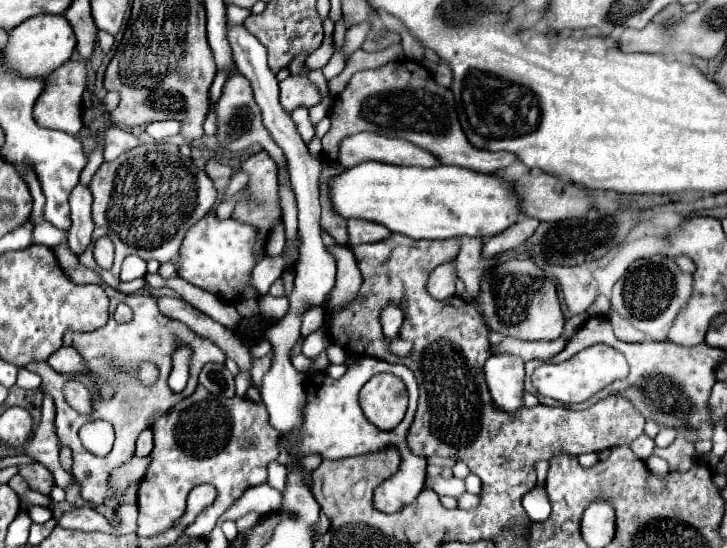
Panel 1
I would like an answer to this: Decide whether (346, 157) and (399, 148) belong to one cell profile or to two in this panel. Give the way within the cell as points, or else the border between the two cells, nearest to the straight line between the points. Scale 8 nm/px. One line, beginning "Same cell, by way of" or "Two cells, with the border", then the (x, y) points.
Same cell, by way of (373, 152)

